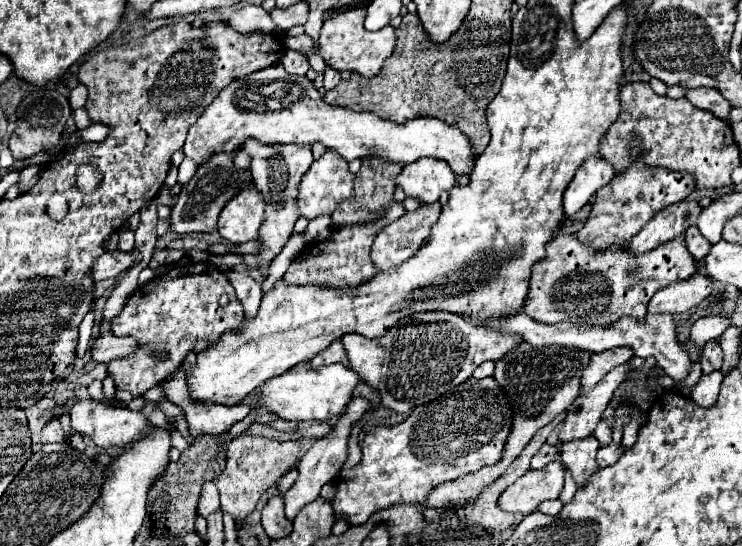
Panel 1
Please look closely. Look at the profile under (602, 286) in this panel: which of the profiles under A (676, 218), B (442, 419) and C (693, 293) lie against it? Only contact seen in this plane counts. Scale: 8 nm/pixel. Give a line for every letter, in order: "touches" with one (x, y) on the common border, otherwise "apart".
A: touches (653, 248)
B: apart
C: touches (667, 286)

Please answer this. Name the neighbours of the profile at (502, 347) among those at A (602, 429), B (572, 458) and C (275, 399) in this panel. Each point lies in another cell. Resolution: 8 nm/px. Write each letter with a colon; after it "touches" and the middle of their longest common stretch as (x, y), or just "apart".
A: apart
B: apart
C: touches (356, 372)

